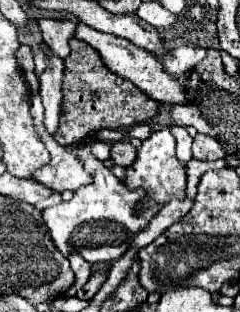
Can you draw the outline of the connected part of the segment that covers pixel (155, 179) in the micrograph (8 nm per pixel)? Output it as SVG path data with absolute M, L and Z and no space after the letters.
M168 129L150 133L148 139L142 141L138 147L138 155L130 167L126 167L126 181L122 181L128 189L144 189L146 197L142 199L142 205L136 205L136 211L140 213L148 201L154 201L156 205L164 205L172 199L186 197L186 173L180 161L174 153L174 137Z

